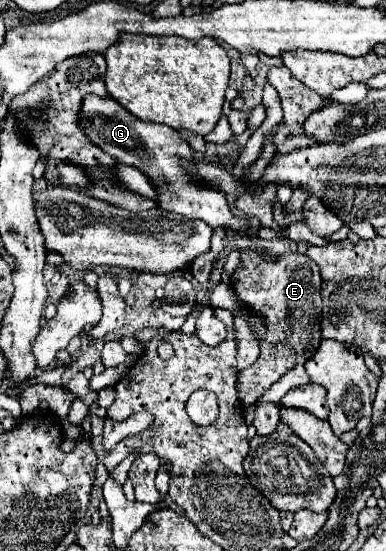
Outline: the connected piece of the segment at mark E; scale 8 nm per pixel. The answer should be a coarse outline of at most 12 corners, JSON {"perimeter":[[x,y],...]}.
{"perimeter":[[241,250],[237,300],[267,322],[239,372],[243,406],[321,338],[321,274],[305,254]]}

